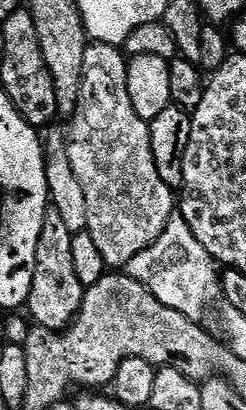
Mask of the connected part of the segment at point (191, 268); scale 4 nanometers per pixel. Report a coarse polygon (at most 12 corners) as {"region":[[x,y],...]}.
{"region":[[176,213],[125,268],[199,321],[217,264]]}

